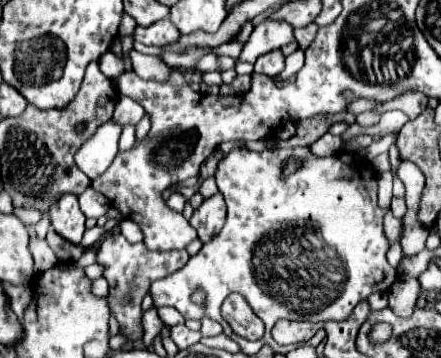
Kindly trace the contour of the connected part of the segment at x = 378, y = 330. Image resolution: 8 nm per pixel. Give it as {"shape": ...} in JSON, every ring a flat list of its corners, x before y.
{"shape":[[388,323,376,324,370,333,372,341,387,341,393,333,393,327]]}

